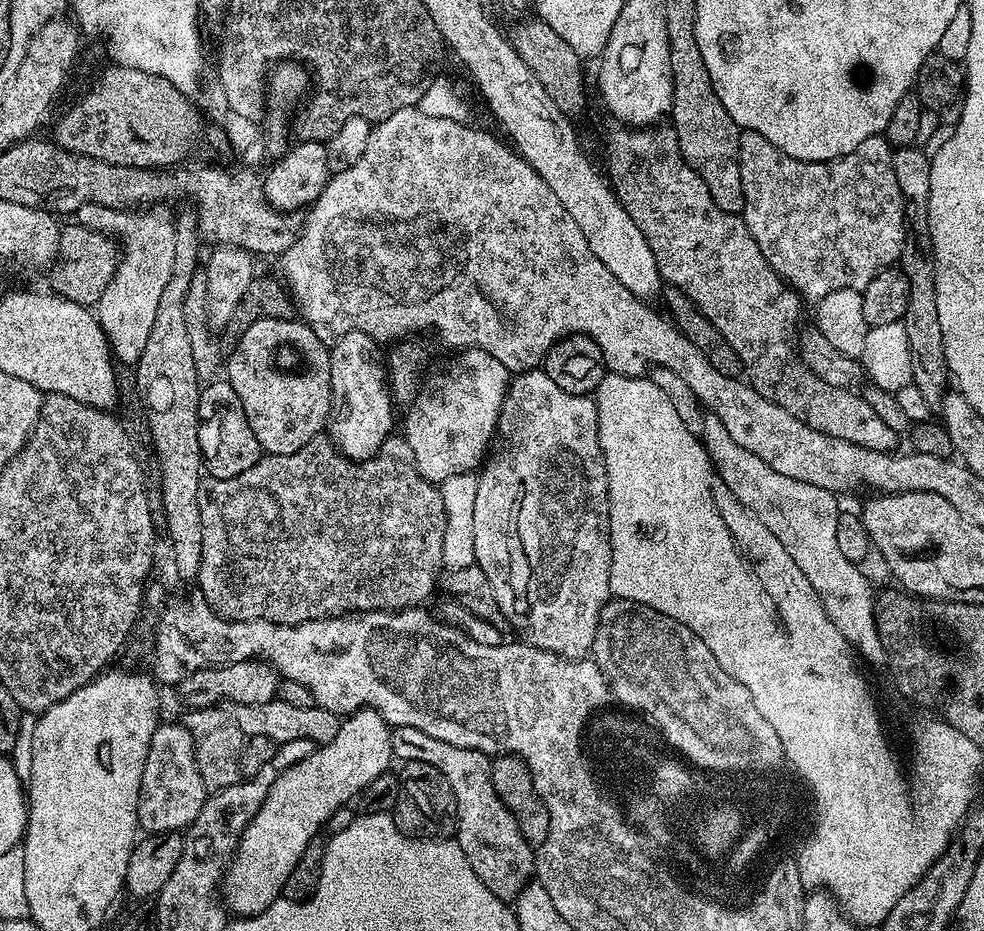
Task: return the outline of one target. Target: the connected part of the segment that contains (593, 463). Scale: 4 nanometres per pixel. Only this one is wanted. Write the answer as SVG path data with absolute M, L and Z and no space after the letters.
M542 370L513 375L496 423L494 451L479 469L477 486L475 564L490 578L502 614L506 614L513 629L520 631L524 635L521 637L536 648L568 660L585 659L592 651L600 612L610 599L612 565L608 475L598 438L595 399L591 395L579 396L562 390L562 386L557 386Z

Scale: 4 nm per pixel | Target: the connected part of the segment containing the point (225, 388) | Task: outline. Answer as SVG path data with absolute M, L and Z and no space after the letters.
M227 378L207 381L201 387L198 398L198 442L203 471L213 480L234 478L250 470L250 466L260 460L262 449L258 438L254 438L246 410L242 410L242 402L238 394L234 394L234 386L230 386Z

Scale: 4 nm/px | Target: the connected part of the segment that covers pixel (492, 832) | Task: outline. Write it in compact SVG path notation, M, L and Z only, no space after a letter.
M392 728L392 755L397 761L426 762L438 770L450 782L454 790L456 799L456 831L454 839L462 846L470 866L474 866L474 874L490 886L490 890L498 899L505 902L515 901L518 893L523 890L533 879L536 870L536 852L533 845L526 842L514 814L498 798L498 790L494 790L494 782L490 778L492 760L485 752L479 752L473 748L463 748L462 746L450 746L450 742L442 742L438 738L430 738L430 734L422 734L422 730L413 728Z

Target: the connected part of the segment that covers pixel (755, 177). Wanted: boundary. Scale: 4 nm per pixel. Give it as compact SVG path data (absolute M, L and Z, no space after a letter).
M741 131L738 158L744 191L744 225L764 252L768 265L808 302L819 302L834 290L865 286L883 268L899 261L904 245L904 203L894 178L893 149L883 135L866 138L858 150L836 160L802 162L790 158L762 134Z

